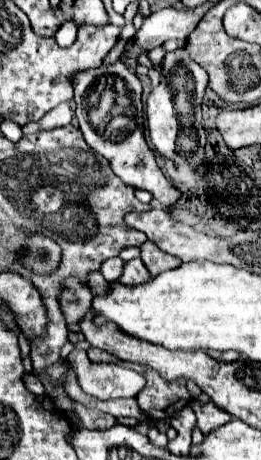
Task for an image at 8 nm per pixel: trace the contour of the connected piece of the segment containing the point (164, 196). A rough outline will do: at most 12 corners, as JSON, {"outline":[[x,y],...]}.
{"outline":[[118,57],[76,71],[86,143],[166,209],[180,199],[144,139],[142,87]]}

